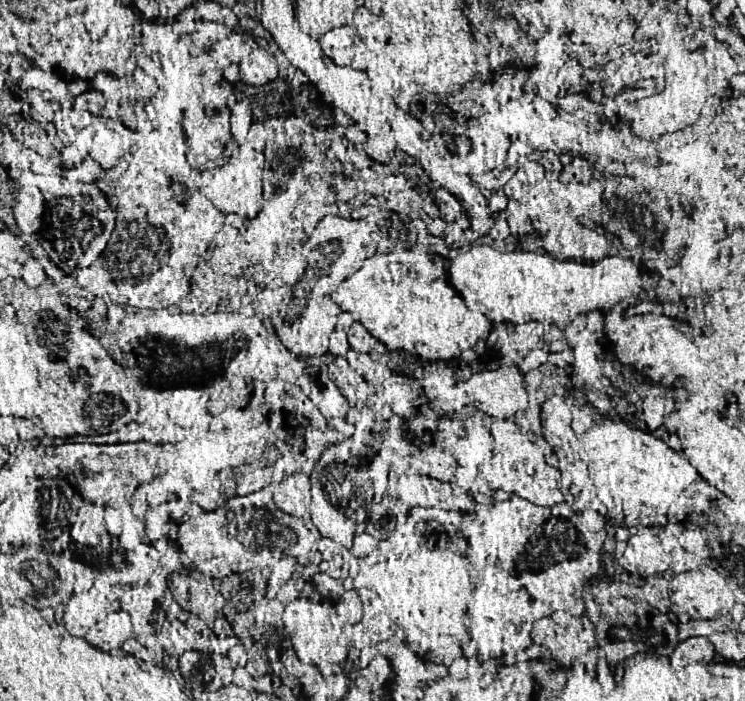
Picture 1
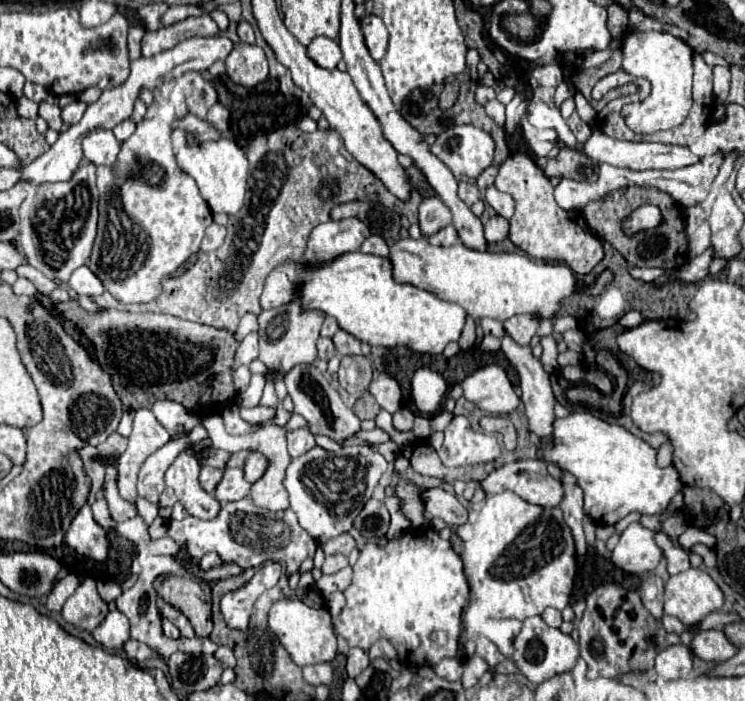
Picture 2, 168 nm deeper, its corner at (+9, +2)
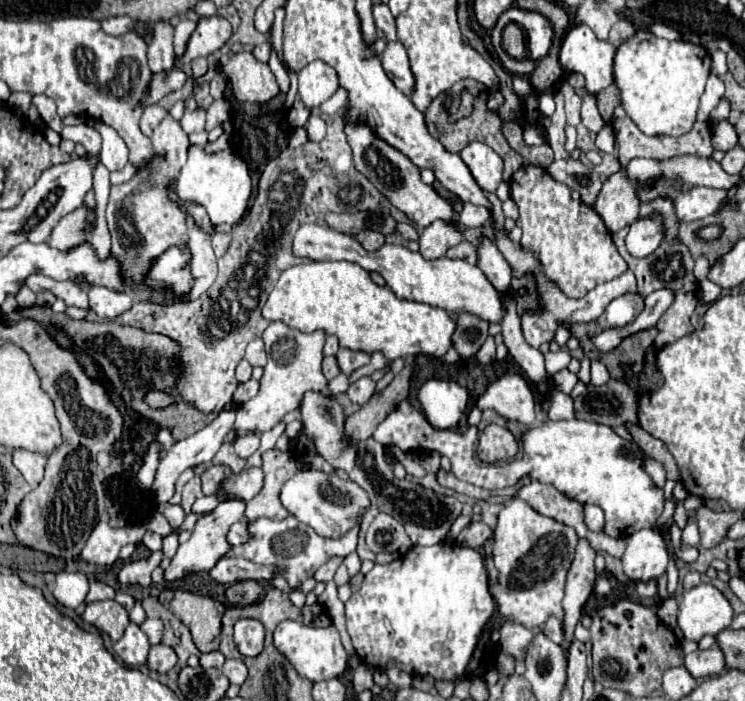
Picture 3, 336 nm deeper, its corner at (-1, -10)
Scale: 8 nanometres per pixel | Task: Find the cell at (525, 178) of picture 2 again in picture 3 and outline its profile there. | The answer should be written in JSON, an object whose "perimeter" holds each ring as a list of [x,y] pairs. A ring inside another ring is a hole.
{"perimeter":[[[522,166],[510,180],[512,200],[520,208],[516,224],[522,228],[522,246],[540,260],[546,276],[558,284],[566,296],[584,296],[594,286],[614,280],[628,270],[628,264],[618,254],[612,234],[582,200],[572,200],[570,188],[556,182],[544,168]]]}

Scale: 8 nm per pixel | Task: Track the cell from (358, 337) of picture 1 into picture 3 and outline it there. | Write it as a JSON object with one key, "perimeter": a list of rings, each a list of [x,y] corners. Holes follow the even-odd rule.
{"perimeter":[[[340,348],[338,354],[336,354],[336,360],[338,360],[340,372],[350,376],[354,370],[358,370],[360,366],[370,362],[370,354],[366,354],[366,352],[354,352],[354,350],[348,350],[348,348]]]}

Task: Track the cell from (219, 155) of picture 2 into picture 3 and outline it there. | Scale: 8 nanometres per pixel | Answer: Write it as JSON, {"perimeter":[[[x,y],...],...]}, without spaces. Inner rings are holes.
{"perimeter":[[[190,146],[188,162],[182,166],[176,180],[176,190],[180,200],[206,208],[212,226],[218,226],[222,222],[236,224],[246,212],[248,198],[252,192],[252,180],[246,162],[232,154],[232,150],[206,154],[200,146]]]}

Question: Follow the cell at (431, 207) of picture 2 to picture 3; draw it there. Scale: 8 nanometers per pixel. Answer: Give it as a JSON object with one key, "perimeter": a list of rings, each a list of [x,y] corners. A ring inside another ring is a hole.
{"perimeter":[[[436,220],[428,228],[424,228],[424,232],[420,234],[420,240],[418,240],[420,254],[426,260],[442,258],[448,248],[452,248],[460,242],[462,242],[460,226],[448,224],[448,222],[442,222],[442,220]]]}

